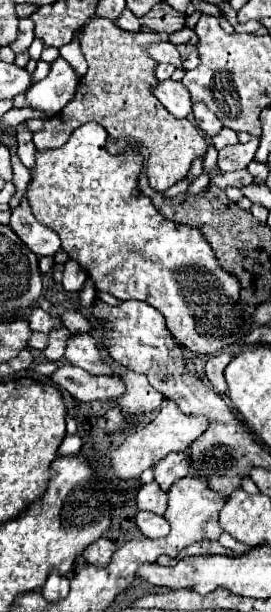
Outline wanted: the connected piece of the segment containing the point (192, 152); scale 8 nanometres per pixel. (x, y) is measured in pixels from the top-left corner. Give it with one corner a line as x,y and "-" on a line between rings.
91,18
81,34
81,50
89,64
89,72
81,78
73,100
59,114
45,120
45,130
33,134
37,150
59,148
69,140
73,130
87,122
97,122
113,138
135,138
147,146
151,152
147,160
147,178
153,190
165,192
185,178
191,162
197,156
205,156
209,144
197,126
187,118
173,118
151,92
151,86
157,82
157,62
149,58
147,46
159,40
161,36
155,32
125,32
111,20

